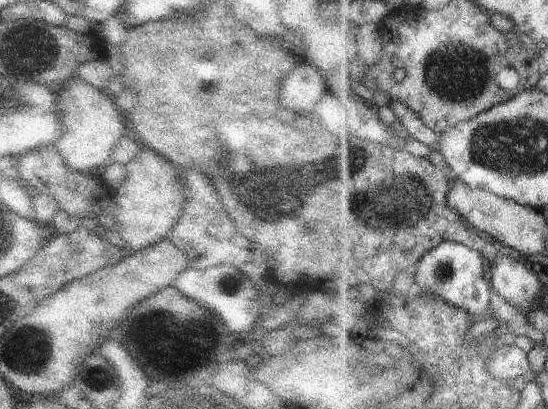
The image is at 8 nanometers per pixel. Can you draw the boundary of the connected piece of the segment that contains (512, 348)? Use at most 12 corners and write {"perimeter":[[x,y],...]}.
{"perimeter":[[503,345],[487,370],[504,380],[529,375],[530,358],[516,345]]}

